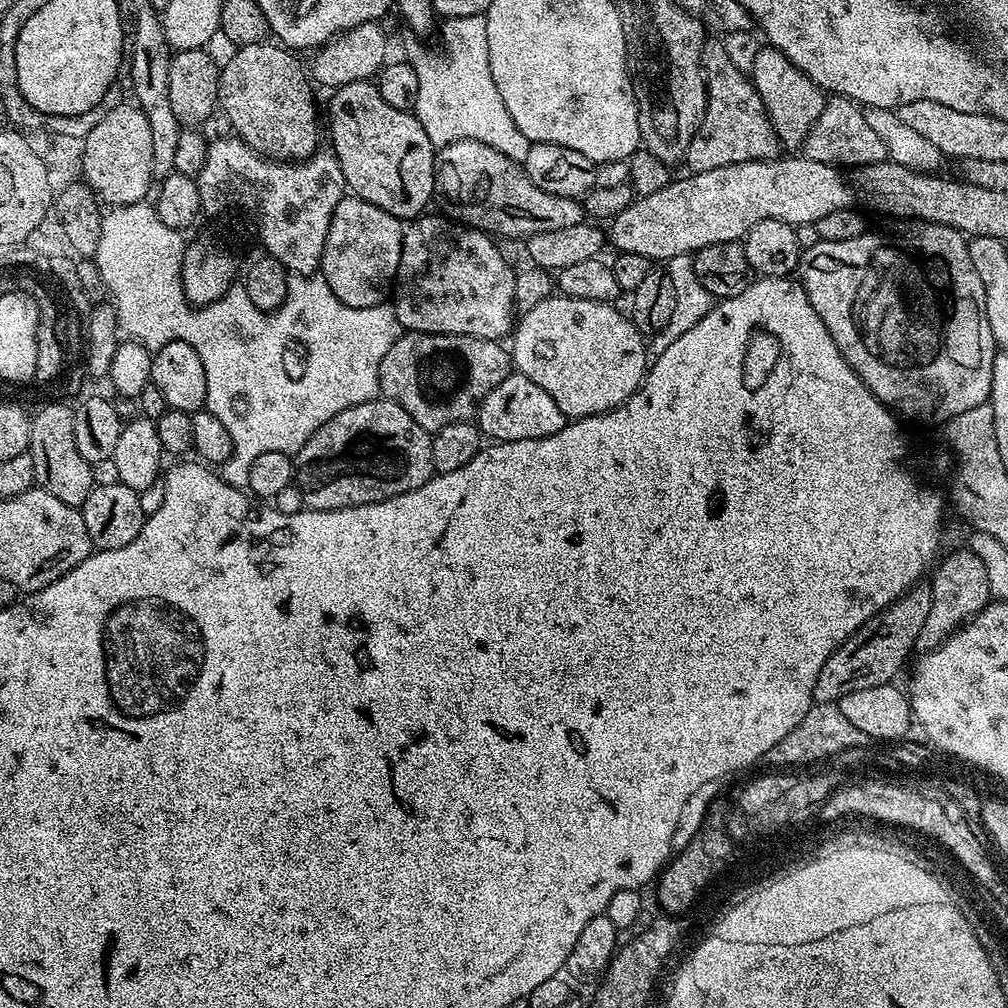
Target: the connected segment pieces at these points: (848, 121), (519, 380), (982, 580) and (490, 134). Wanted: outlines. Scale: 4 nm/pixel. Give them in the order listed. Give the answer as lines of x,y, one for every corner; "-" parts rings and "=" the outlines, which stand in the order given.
829,95
824,101
822,114
808,131
802,145
805,157
814,162
834,164
837,168
851,170
860,168
863,164
877,164
889,159
882,141
874,134
873,128
863,117
864,108
847,96
=
519,374
506,377
486,398
478,409
478,427
485,437
493,441
502,440
541,440
547,436
558,434
566,423
558,402
538,386
538,382
530,382
530,378
=
971,550
963,551
950,553
944,561
941,559
935,565
936,577
931,577
930,580
932,586
930,618
926,618
926,626
922,626
922,634
918,634
916,639
917,653
923,654
940,647
957,628
978,615
990,603
991,590
987,584
986,567
=
487,15
479,16
454,16
443,21
444,33
441,34
440,40
444,45
437,52
431,52
419,39
412,38
408,44
408,53
406,59
409,64
414,66
414,74
418,74
418,98
416,99
416,107
414,114
418,118
418,122
422,126
422,130
426,130
426,138
430,138
433,146
443,146
445,144
453,144
459,140
477,140
486,146
490,146
494,150
498,150
502,154
506,154
506,158
523,162
526,154
532,149
533,141
526,138
526,134
522,134
522,130
518,130
518,126
514,126
514,118
510,118
510,110
506,110
506,102
502,102
502,94
498,94
498,86
494,82
494,74
490,70
490,62
488,61
488,39
486,38
486,22

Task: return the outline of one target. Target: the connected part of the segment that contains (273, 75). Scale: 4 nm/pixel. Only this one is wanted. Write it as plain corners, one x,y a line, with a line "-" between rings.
265,42
254,46
242,46
233,51
228,65
219,69
218,108
231,131
254,151
269,160
299,162
315,156
316,143
320,140
320,124
316,121
316,100
312,97
313,85
309,73
295,60
289,49
276,42

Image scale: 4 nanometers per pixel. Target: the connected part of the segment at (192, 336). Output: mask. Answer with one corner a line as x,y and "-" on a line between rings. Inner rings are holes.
141,202
139,204
121,204
113,207
110,214
107,213
101,222
101,238
98,240
98,248
94,257
98,270
102,274
102,278
108,287
108,294
111,303
116,310
116,322
121,333
124,332
125,337
131,338
138,344
145,346
159,346
170,342
171,340
181,340
190,346
194,346
194,350
198,350
198,358
202,358
202,366
206,366
206,394
208,395
207,407
212,410
221,410
220,408
228,408
228,416
226,415
226,423
230,430
230,438
232,439
232,457
228,459
226,465
226,479
230,486
244,490
248,487
248,479
250,478
250,466
260,454
267,451
282,451
289,454
295,454
300,451
300,447
304,445
314,434
314,430
318,430
326,422
330,422
330,418
334,418
334,414
338,414
342,410
346,410
350,406
358,406
367,400
377,399
380,392
380,379
378,378
378,366
382,366
382,358
386,358
386,350
390,350
390,346
394,346
394,342
401,336
402,329
395,311
387,303
375,304
369,308
355,308
354,306
346,306
334,294
334,290
330,290
330,286
323,278
323,275
313,274
310,276
293,275
290,280
290,298
285,300
279,311
274,313
263,312
254,306
254,302
250,302
250,298
246,294
246,290
242,286
233,286
224,296
218,298
212,304
204,307
193,307
188,301
182,304
176,304
176,292
183,292
182,278
176,280
176,264
164,264
164,240
172,240
172,233
175,228
166,226
166,222
162,222
162,218
158,218
155,207
151,203
-
297,344
300,352
304,355
304,372
308,376
340,376
340,388
224,388
224,376
284,376
288,372
288,359
292,356
292,347

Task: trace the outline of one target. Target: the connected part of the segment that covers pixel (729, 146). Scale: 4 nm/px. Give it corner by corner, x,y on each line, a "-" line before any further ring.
705,39
702,46
700,69
704,72
704,84
708,87
708,101
700,129
688,147
686,164
692,172
705,172
738,162
777,159
782,145
758,90
746,73
730,62
723,39
714,39
717,40

